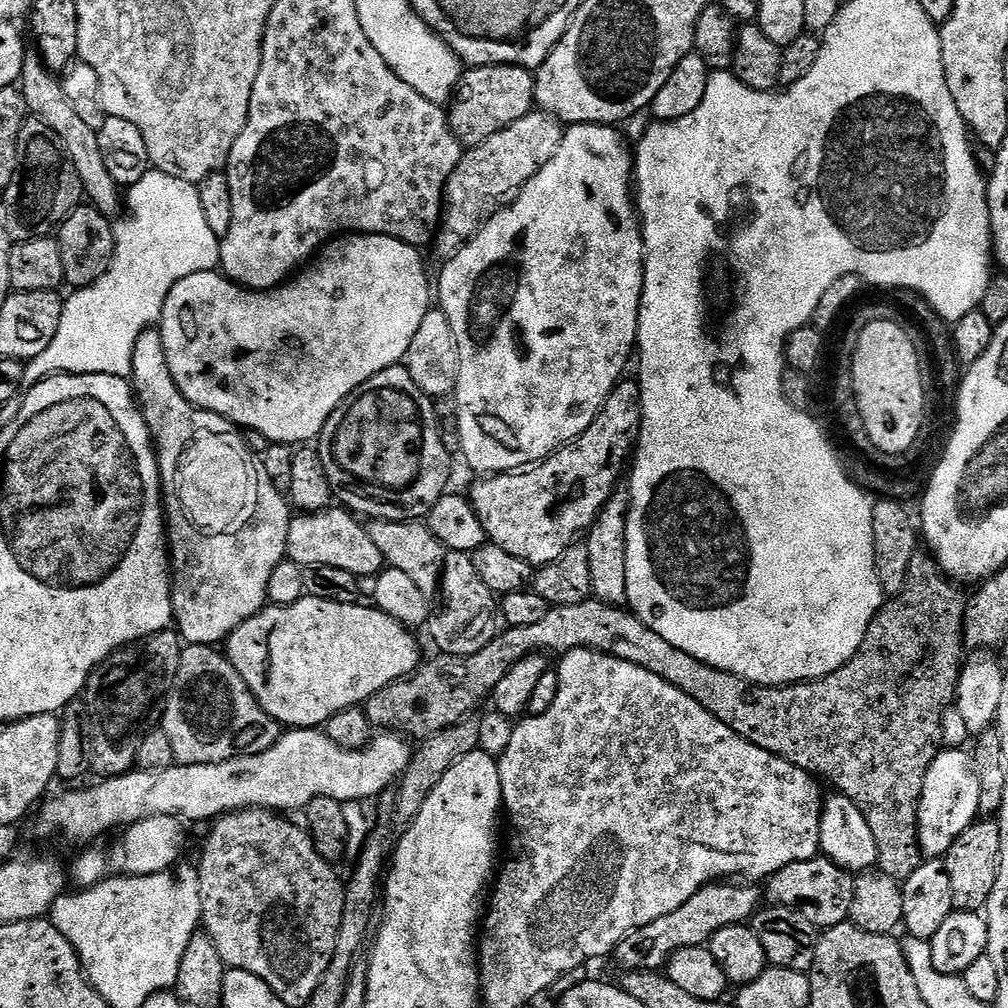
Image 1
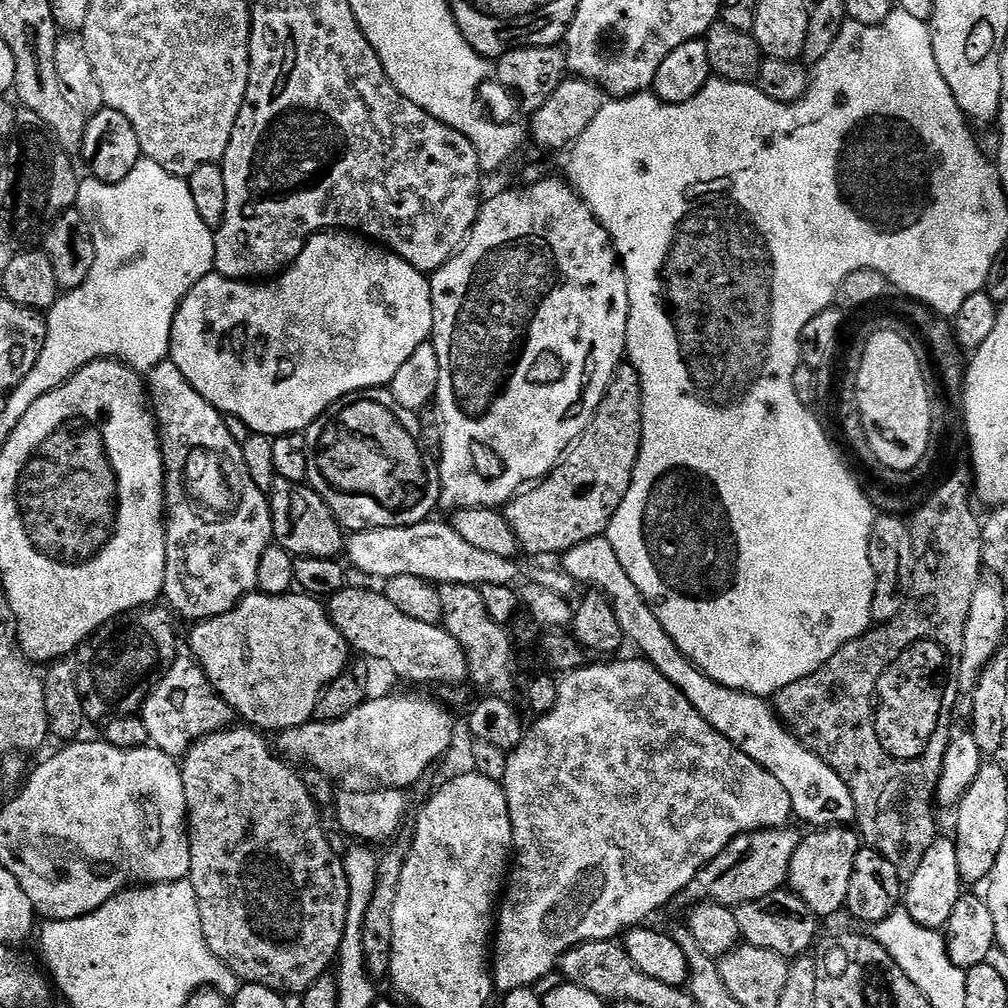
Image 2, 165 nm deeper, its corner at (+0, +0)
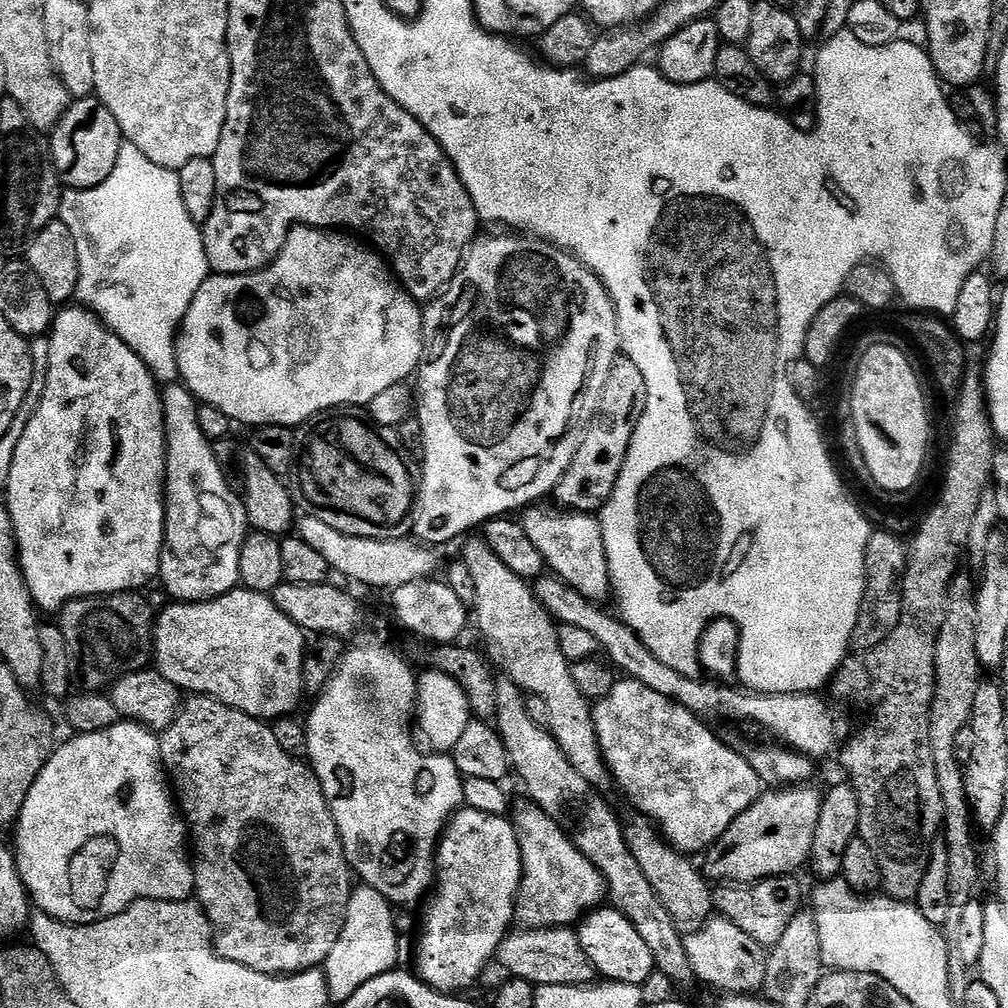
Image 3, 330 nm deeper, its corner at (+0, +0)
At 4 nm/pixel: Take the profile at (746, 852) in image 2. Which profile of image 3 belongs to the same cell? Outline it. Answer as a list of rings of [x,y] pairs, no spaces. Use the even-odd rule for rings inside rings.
[[[811,783],[776,786],[765,791],[745,812],[738,814],[734,822],[711,848],[707,849],[708,861],[702,864],[702,871],[709,881],[734,884],[755,884],[758,880],[769,880],[771,876],[791,876],[809,863],[814,846],[814,830],[818,830],[818,814],[822,799],[821,789],[811,788]]]

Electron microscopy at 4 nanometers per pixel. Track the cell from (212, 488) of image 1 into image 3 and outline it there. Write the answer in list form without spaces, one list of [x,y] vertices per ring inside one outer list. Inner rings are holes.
[[[183,383],[167,385],[162,392],[162,407],[164,409],[164,549],[160,552],[160,574],[159,583],[164,583],[166,591],[172,595],[171,599],[176,602],[195,602],[197,600],[213,600],[234,591],[240,584],[240,563],[242,562],[242,546],[244,539],[250,531],[248,522],[248,511],[244,505],[241,493],[231,488],[229,477],[226,475],[223,466],[218,462],[216,449],[213,441],[206,438],[206,434],[200,425],[200,404],[192,391],[185,388]]]

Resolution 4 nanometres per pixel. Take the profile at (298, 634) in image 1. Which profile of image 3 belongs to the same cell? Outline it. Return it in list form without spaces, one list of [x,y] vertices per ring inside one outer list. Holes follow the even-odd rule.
[[[238,586],[232,592],[219,596],[213,600],[197,600],[195,602],[172,602],[169,608],[162,611],[156,617],[156,642],[154,645],[154,668],[161,672],[164,677],[176,688],[187,690],[192,694],[210,696],[213,700],[220,700],[226,706],[230,706],[239,712],[250,714],[256,720],[275,722],[281,718],[288,718],[300,704],[300,696],[305,695],[304,691],[304,657],[306,655],[306,633],[290,620],[272,601],[271,595],[262,592],[252,592],[249,588]]]

